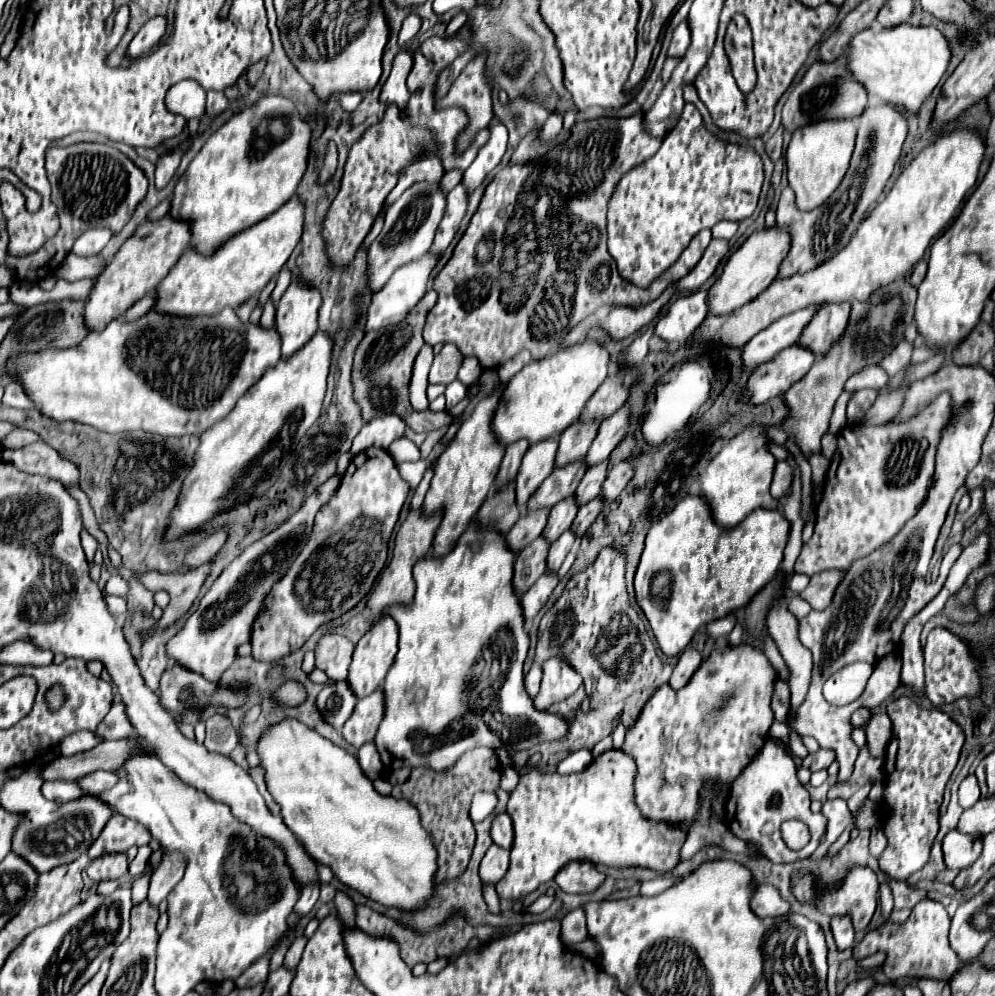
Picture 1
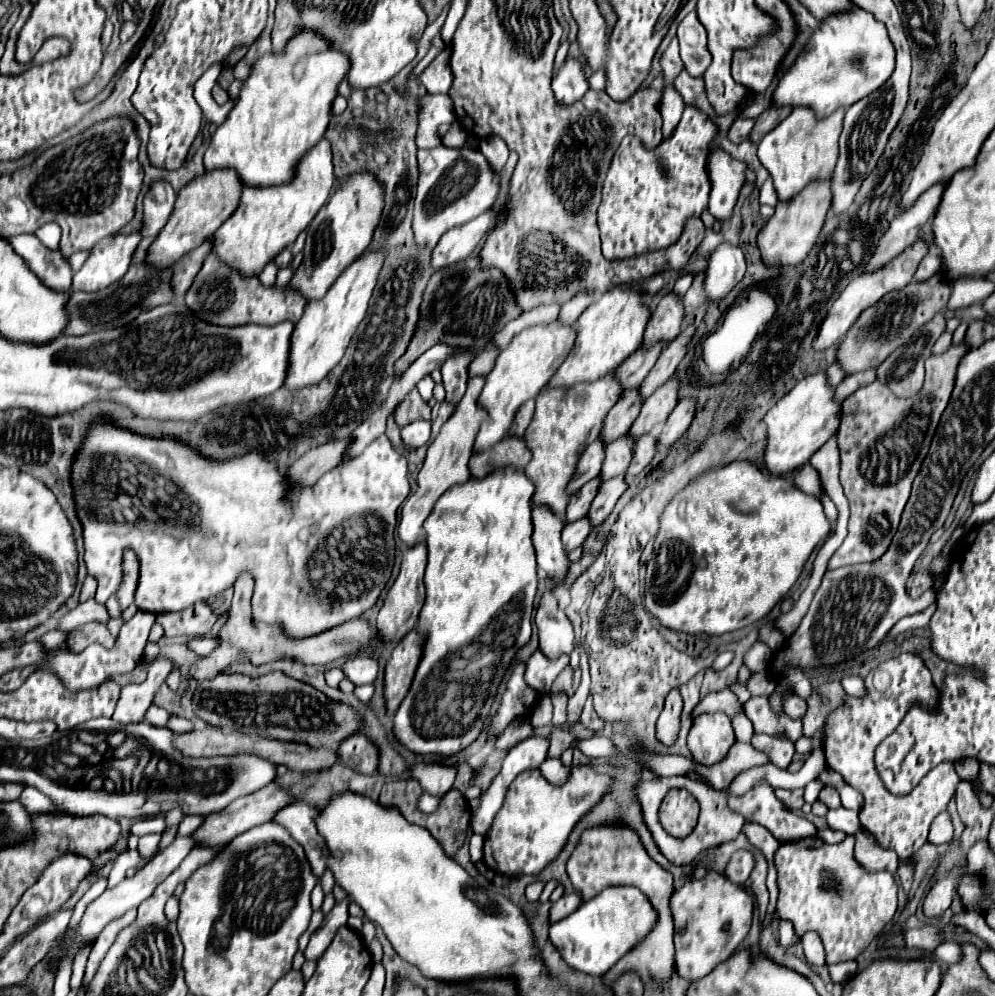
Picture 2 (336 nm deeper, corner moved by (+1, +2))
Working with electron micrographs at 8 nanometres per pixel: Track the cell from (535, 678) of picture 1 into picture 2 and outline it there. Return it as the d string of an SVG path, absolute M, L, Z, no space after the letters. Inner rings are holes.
M536 651L528 663L526 663L526 683L530 689L534 689L540 697L546 697L550 695L550 689L552 689L552 683L554 679L558 677L558 673L568 665L568 655L556 659L556 661L548 661L544 657L544 653Z

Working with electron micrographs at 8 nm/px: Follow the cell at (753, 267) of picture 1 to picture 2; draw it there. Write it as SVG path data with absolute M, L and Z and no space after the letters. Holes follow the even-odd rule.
M808 185L800 197L792 201L778 203L776 213L768 219L768 223L758 233L758 249L766 267L796 267L804 257L812 251L818 233L824 225L824 217L832 203L832 191L828 185Z

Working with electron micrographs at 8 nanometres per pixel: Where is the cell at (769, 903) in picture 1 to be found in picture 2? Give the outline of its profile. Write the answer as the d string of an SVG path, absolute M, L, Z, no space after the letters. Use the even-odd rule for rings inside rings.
M708 871L702 879L686 881L670 897L670 913L674 921L676 973L684 979L704 977L714 965L732 955L750 931L754 917L752 897L726 875Z

